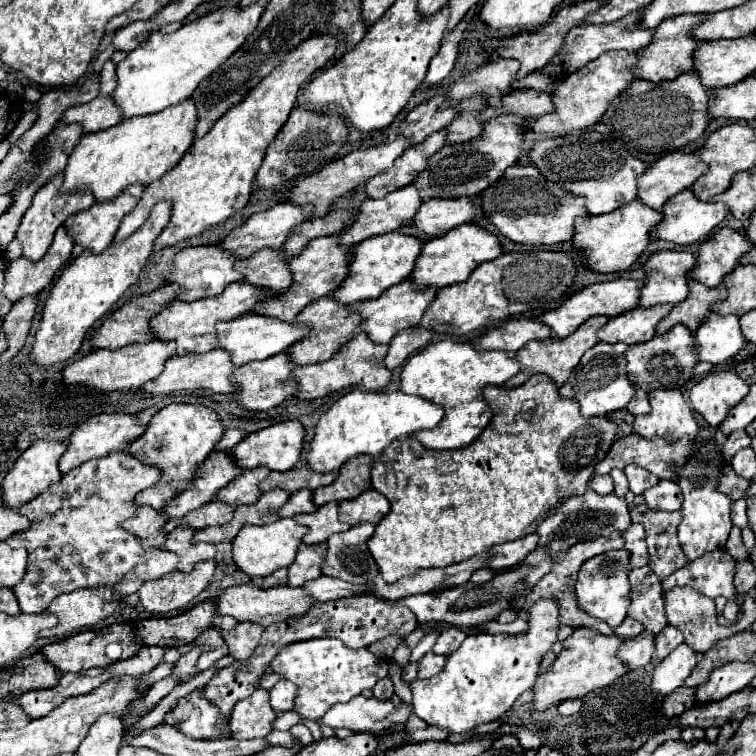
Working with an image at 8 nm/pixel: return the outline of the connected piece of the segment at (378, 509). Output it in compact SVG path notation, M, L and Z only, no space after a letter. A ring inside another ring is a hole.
M368 490L358 498L340 502L338 510L340 510L340 520L350 526L362 524L362 522L378 524L390 512L390 502L380 492Z

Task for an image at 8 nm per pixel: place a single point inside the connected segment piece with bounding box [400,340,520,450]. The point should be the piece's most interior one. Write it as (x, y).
(452, 374)

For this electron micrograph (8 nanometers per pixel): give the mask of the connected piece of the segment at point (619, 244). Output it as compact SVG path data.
M634 200L610 214L578 218L572 244L584 250L584 256L586 256L584 266L594 272L608 274L608 272L628 270L650 244L650 228L654 228L660 222L660 218L662 218L660 212L648 208L640 200Z

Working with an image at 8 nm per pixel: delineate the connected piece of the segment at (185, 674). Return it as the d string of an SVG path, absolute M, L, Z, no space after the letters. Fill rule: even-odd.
M194 648L194 650L186 652L186 654L182 654L182 656L180 656L180 660L176 662L174 674L178 674L184 682L186 682L186 680L190 680L190 678L196 674L196 672L194 672L194 668L196 668L196 660L198 660L198 656L200 656L202 652L204 652L204 650Z

